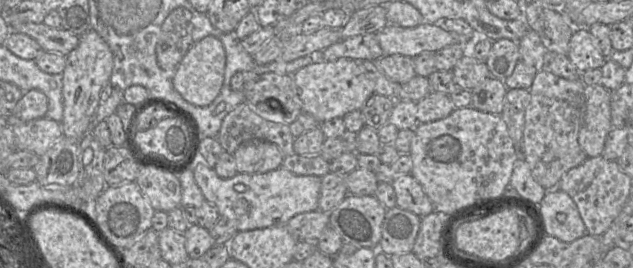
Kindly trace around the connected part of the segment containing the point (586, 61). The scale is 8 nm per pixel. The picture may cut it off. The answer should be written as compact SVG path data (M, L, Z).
M576 27L570 39L567 53L570 61L580 72L601 69L608 58L596 47L596 41L590 34L589 27Z

